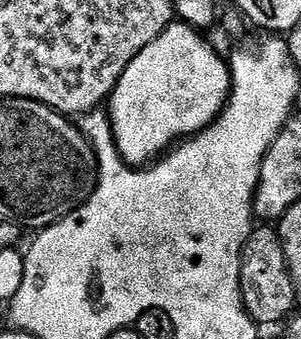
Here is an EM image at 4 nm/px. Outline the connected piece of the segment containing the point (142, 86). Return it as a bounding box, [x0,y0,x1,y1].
[111,25,233,166]

